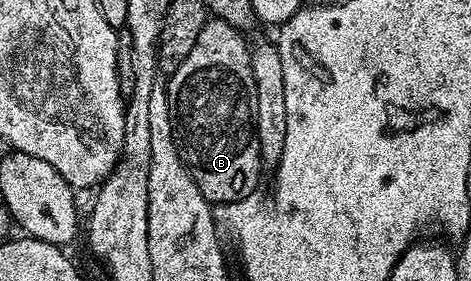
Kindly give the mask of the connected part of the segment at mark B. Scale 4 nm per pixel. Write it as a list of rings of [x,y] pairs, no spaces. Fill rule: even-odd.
[[[208,17],[197,44],[189,56],[166,79],[167,99],[171,109],[171,122],[175,126],[175,140],[179,144],[179,155],[187,170],[193,176],[201,196],[212,204],[236,202],[256,193],[259,187],[259,170],[264,169],[259,151],[259,138],[255,135],[255,81],[251,67],[249,42],[240,31],[225,20]]]

